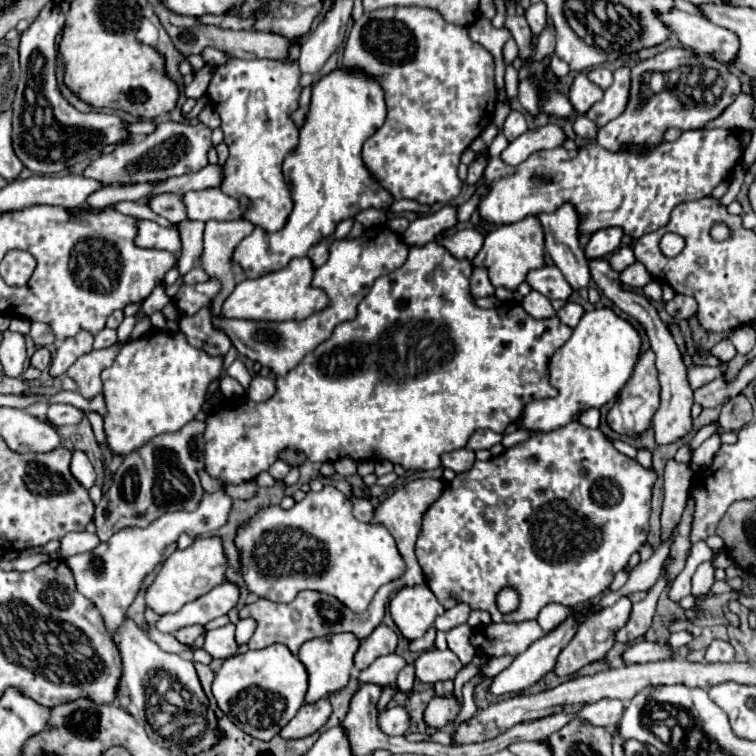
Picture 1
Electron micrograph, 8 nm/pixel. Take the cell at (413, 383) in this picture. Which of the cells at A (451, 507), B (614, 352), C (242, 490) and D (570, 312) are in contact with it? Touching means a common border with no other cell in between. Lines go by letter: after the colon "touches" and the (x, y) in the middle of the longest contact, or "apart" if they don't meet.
A: apart
B: touches (548, 378)
C: touches (239, 483)
D: touches (563, 323)

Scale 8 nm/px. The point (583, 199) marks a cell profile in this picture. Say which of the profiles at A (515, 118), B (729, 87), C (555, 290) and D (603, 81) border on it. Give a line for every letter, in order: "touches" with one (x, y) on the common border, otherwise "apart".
A: touches (504, 136)
B: touches (609, 149)
C: apart
D: apart

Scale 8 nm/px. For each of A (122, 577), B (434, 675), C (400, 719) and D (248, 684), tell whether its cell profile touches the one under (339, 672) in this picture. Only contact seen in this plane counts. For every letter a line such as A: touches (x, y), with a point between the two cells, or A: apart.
A: apart
B: apart
C: apart
D: touches (307, 677)

